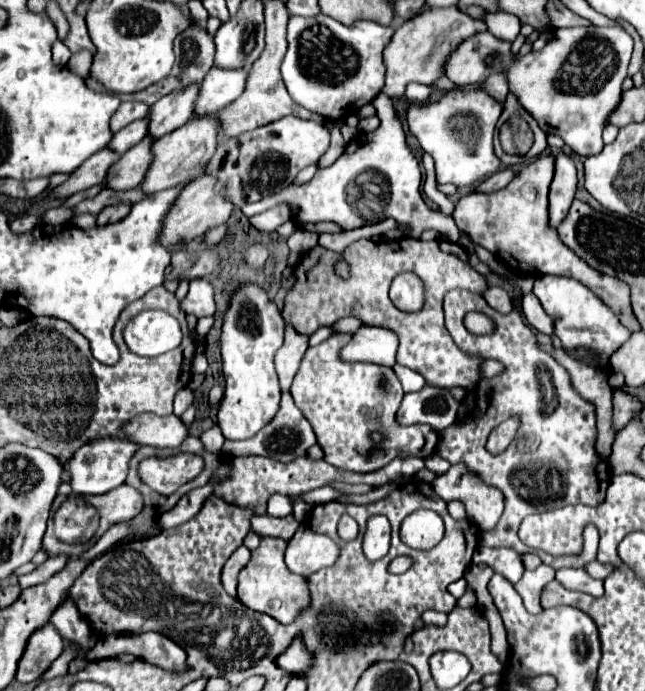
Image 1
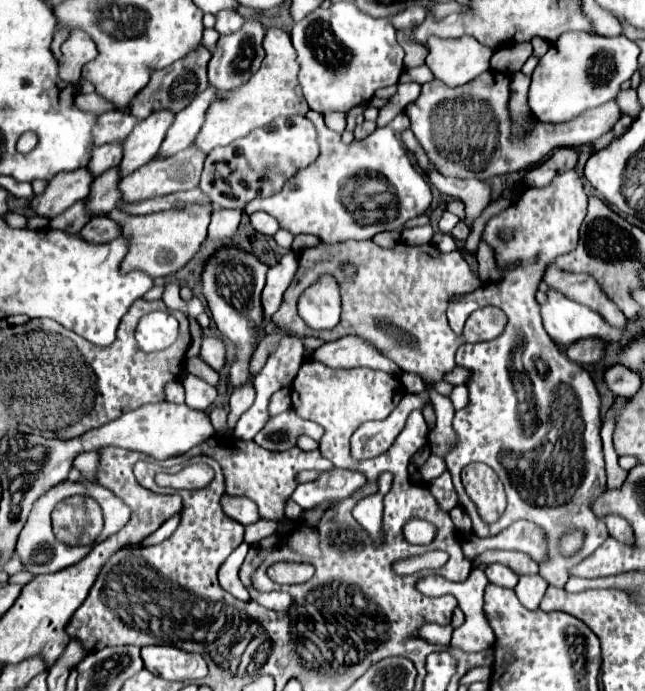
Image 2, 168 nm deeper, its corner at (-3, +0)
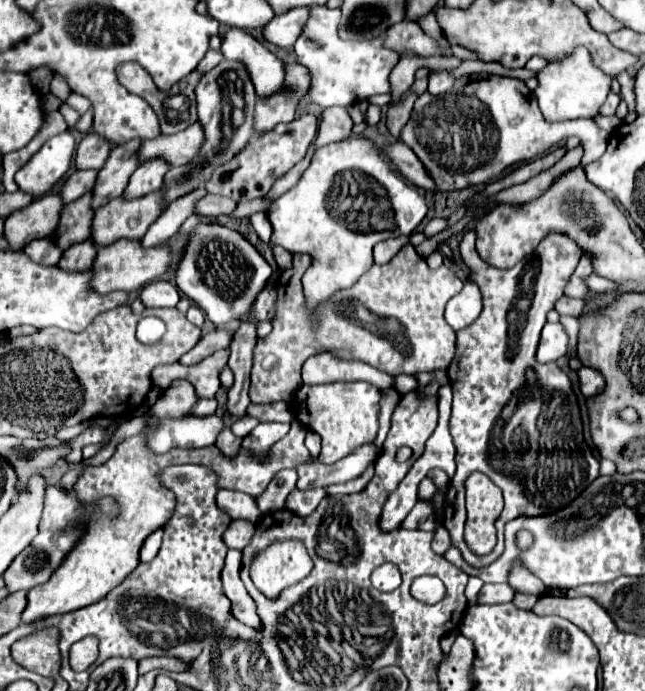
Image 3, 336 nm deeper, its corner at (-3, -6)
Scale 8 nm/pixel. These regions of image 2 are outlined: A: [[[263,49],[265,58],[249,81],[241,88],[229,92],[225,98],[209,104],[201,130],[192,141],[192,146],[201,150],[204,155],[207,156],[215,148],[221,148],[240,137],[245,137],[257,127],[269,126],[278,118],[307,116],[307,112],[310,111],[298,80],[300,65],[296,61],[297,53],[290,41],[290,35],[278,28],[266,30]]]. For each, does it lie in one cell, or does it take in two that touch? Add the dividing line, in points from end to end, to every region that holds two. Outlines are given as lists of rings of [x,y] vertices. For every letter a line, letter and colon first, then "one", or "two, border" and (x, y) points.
A: one

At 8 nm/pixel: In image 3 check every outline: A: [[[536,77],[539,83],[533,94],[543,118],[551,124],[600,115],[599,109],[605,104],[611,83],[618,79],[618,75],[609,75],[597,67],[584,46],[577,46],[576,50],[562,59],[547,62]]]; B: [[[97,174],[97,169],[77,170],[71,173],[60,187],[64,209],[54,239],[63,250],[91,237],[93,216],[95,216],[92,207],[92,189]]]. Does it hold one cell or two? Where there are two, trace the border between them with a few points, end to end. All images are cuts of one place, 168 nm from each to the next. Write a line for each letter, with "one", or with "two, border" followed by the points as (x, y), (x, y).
A: one
B: two, border (91, 192), (85, 192), (75, 200), (64, 204)

